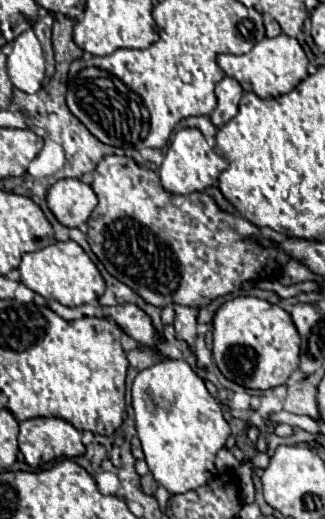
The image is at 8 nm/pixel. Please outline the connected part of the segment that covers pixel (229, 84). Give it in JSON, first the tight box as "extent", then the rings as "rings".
{"extent":[209,78,243,126],"rings":[[[223,78],[217,88],[215,88],[215,94],[217,94],[217,108],[213,110],[213,114],[209,116],[213,126],[223,126],[225,122],[229,122],[237,110],[239,110],[239,100],[243,96],[243,88],[239,86],[237,80],[233,78]]]}

